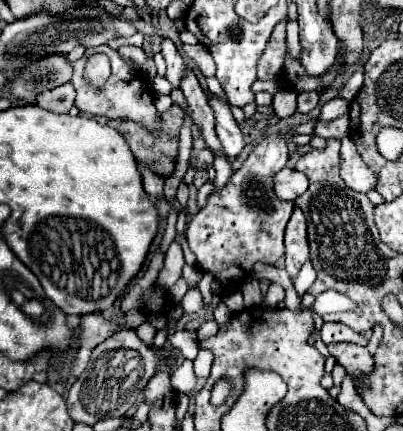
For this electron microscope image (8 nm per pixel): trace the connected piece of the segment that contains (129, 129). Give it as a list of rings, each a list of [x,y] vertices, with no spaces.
[[[176,104],[160,116],[166,122],[164,134],[160,134],[160,138],[148,134],[146,130],[136,126],[136,122],[130,120],[108,120],[108,118],[96,118],[96,120],[116,128],[128,142],[138,162],[152,166],[152,170],[156,170],[156,174],[160,176],[170,176],[176,166]]]

